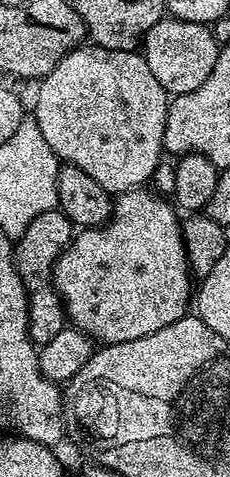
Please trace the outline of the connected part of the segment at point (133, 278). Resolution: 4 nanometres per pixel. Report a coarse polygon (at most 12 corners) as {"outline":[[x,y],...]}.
{"outline":[[147,187],[55,261],[74,328],[129,343],[188,316],[180,214]]}

